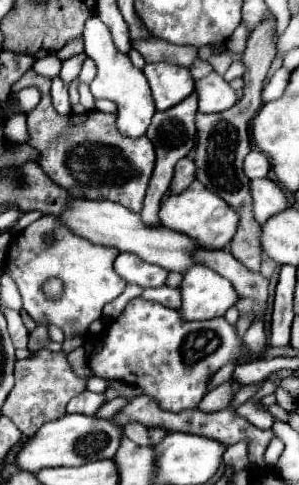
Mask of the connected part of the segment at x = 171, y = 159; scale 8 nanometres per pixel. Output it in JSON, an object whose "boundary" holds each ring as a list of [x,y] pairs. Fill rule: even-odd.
{"boundary":[[[192,92],[188,96],[188,100],[184,100],[182,104],[176,104],[174,108],[168,108],[166,112],[156,112],[150,124],[150,132],[146,132],[146,136],[152,140],[154,148],[156,148],[156,168],[154,174],[150,178],[150,186],[144,198],[144,208],[142,208],[142,220],[146,224],[160,224],[158,220],[158,210],[160,210],[160,200],[162,196],[168,192],[168,186],[172,182],[174,176],[174,166],[180,158],[188,156],[188,152],[194,148],[194,140],[196,140],[196,126],[194,126],[194,118],[198,112],[198,94]]]}

